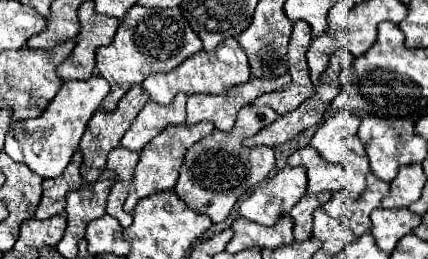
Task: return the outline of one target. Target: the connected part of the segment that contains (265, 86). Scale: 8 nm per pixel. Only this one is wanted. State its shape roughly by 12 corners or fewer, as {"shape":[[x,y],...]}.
{"shape":[[289,74],[251,78],[223,94],[187,98],[187,124],[231,130],[257,96],[285,88]]}

